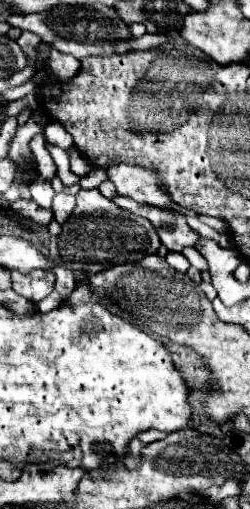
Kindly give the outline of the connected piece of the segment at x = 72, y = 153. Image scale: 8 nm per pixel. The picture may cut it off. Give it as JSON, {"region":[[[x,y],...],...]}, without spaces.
{"region":[[[74,147],[68,149],[68,157],[70,157],[70,169],[72,169],[72,173],[76,173],[80,177],[84,177],[92,169],[86,159],[78,159],[78,151]]]}

